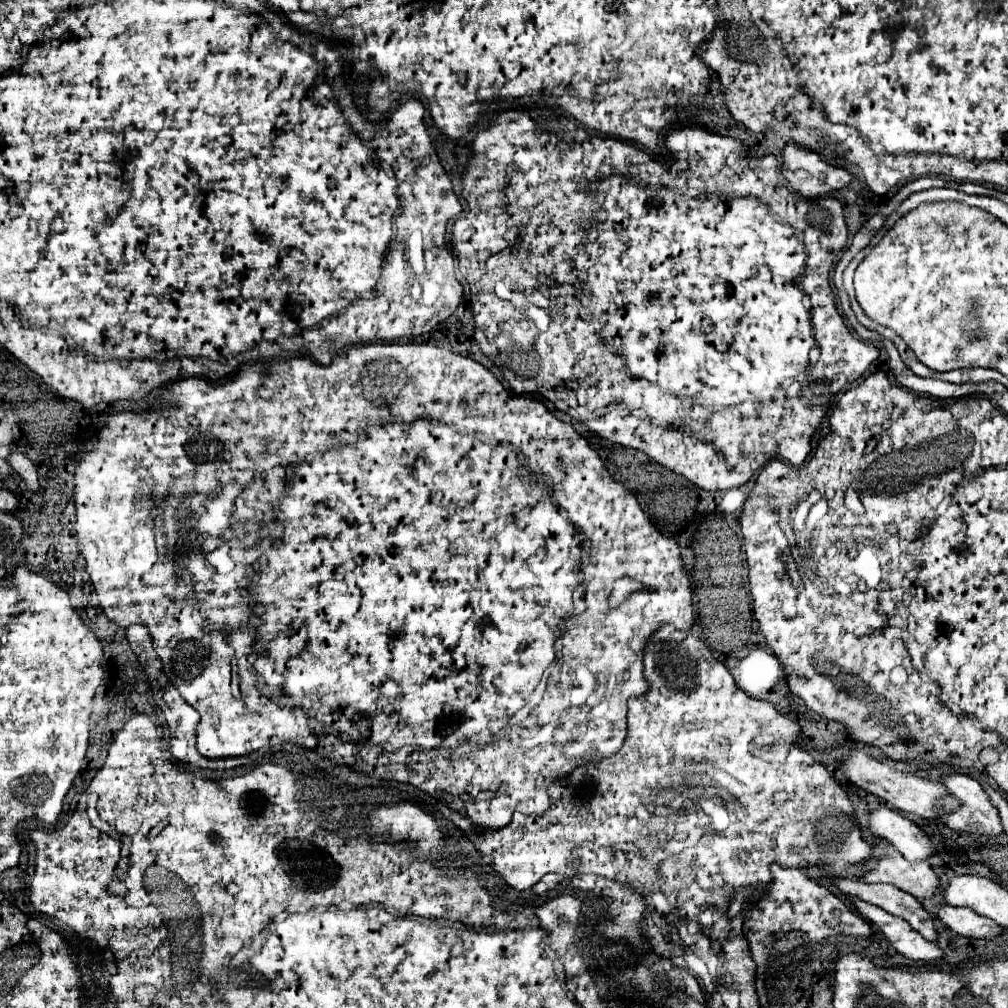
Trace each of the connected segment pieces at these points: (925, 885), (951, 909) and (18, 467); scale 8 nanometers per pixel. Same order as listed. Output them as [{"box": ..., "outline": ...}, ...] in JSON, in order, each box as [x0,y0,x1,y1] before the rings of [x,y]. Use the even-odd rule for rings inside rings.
[{"box":[862,846,938,898],"outline":[[[886,846],[886,854],[876,860],[874,870],[862,874],[864,882],[894,884],[914,898],[930,898],[938,888],[938,878],[926,860],[908,862],[896,848]]]},{"box":[936,902,1002,940],"outline":[[[946,902],[936,906],[936,916],[948,928],[952,928],[956,934],[962,934],[962,936],[968,936],[968,938],[992,940],[1002,932],[1002,928],[998,924],[994,924],[994,920],[978,916],[970,908],[956,908],[956,906],[950,906]]]},{"box":[10,454,38,490],"outline":[[[12,454],[10,456],[12,468],[20,474],[20,478],[26,482],[30,490],[38,490],[38,478],[36,478],[36,468],[34,464],[24,456],[24,454]]]}]

